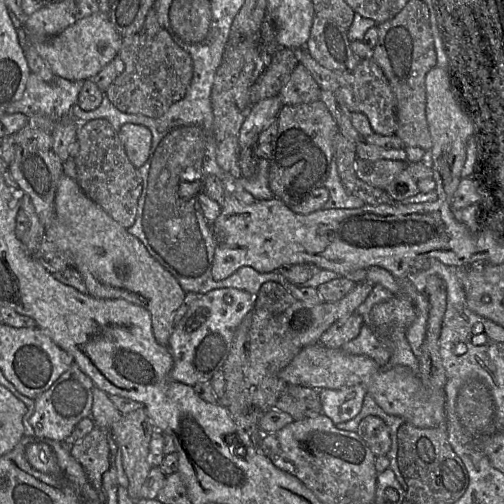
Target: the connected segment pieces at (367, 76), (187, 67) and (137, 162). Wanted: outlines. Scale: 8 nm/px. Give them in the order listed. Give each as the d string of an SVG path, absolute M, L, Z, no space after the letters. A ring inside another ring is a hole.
M306 48L297 49L297 58L322 90L331 91L350 113L364 114L376 134L391 136L396 133L398 127L396 98L387 78L371 57L362 59L354 70L347 72L333 71L321 66Z
M165 29L154 36L138 32L123 37L118 56L124 70L104 92L118 110L159 118L173 103L185 97L193 78L192 58Z
M127 123L120 127L118 135L130 162L136 168L144 165L149 157L152 144L150 130L140 124Z

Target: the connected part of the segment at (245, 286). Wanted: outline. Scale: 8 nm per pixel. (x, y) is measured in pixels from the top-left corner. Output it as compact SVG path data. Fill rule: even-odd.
M242 266L225 279L208 279L201 286L199 294L204 294L217 288L236 288L255 296L265 282L274 281L282 285L283 279L284 277L277 271L260 273L250 266Z

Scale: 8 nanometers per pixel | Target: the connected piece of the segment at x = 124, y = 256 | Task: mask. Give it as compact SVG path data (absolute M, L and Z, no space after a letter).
M63 175L58 183L55 199L54 199L54 207L55 207L55 216L52 223L49 226L45 227L44 237L55 244L57 248L62 251L70 260L70 267L74 267L81 274L86 287L88 289L87 293L95 298L100 299L123 299L130 303L137 304L146 308L151 315L151 324L152 331L156 341L164 346L168 346L170 335L173 331L174 320L173 314L176 309L183 302L184 296L186 292L181 288L179 282L172 276L172 274L167 271L156 259L154 259L143 243L134 235L130 234L127 228L120 225L116 222L111 216L109 216L100 206L98 206L95 202L93 202L81 189L78 182L67 175Z

